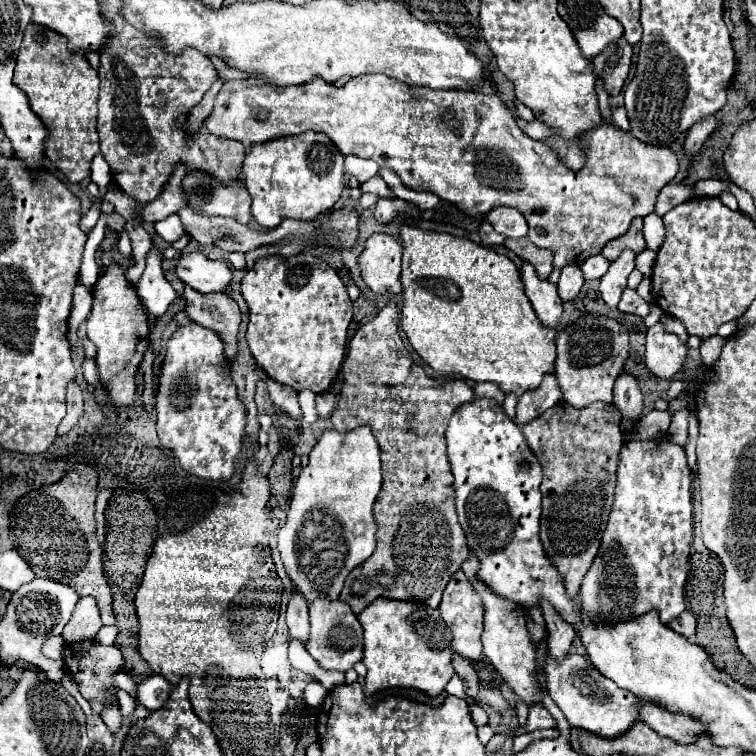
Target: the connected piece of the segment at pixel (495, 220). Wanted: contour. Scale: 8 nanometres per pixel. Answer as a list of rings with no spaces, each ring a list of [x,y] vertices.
[[[498,206],[498,208],[494,208],[492,212],[486,214],[486,220],[494,226],[494,230],[498,234],[504,234],[504,236],[510,236],[510,238],[522,238],[524,234],[528,234],[526,220],[516,208]]]

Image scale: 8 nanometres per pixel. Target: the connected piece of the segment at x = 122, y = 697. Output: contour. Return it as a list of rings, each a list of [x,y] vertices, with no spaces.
[[[118,690],[116,698],[118,698],[118,702],[120,702],[122,716],[132,716],[132,710],[134,710],[134,704],[136,704],[134,698],[132,698],[128,692],[124,692],[124,690]]]

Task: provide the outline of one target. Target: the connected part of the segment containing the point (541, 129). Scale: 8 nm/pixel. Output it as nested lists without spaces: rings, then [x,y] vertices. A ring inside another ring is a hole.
[[[540,120],[530,122],[530,124],[524,128],[524,132],[526,132],[528,136],[532,136],[532,138],[538,138],[538,140],[546,140],[546,138],[554,136],[554,130],[552,130],[548,124],[540,122]]]

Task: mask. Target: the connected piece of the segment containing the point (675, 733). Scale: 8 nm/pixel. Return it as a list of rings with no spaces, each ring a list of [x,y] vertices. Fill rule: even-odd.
[[[652,704],[638,706],[638,720],[648,724],[656,734],[684,744],[704,734],[704,726],[698,720],[692,720],[692,716],[672,716],[670,712],[664,712],[664,708]]]

